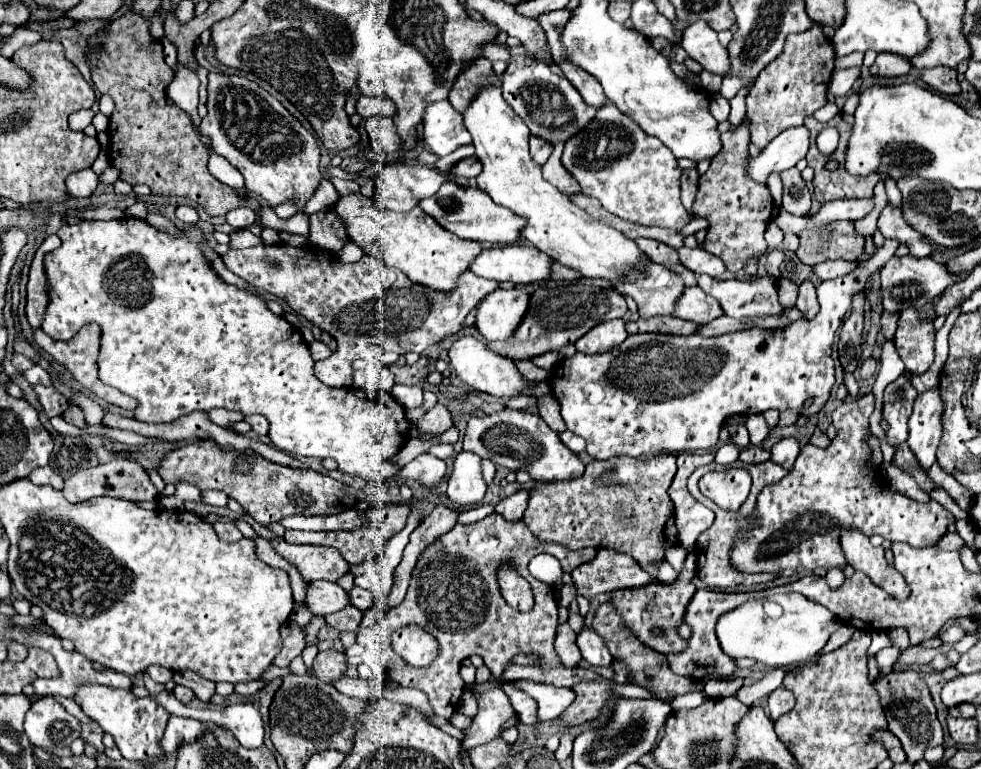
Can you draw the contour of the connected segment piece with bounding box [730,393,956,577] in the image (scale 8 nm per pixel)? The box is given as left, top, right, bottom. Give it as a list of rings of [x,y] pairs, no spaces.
[[[872,393],[862,395],[860,399],[856,399],[856,401],[852,401],[852,403],[840,405],[840,407],[832,413],[834,427],[836,427],[836,439],[830,443],[830,447],[826,447],[826,449],[808,449],[808,447],[804,445],[804,447],[800,449],[800,455],[798,455],[794,467],[790,469],[790,473],[788,473],[780,483],[768,485],[768,487],[764,487],[764,489],[760,491],[758,501],[756,501],[756,507],[754,507],[754,513],[752,513],[752,517],[756,517],[758,523],[756,523],[744,537],[736,537],[734,543],[732,543],[730,565],[732,565],[734,569],[744,571],[744,573],[776,573],[776,575],[780,575],[780,577],[792,577],[792,575],[796,575],[796,573],[800,573],[800,571],[814,571],[816,567],[824,567],[824,569],[838,567],[838,569],[844,569],[844,567],[846,567],[846,557],[844,557],[844,551],[842,551],[842,547],[840,547],[840,533],[842,533],[844,529],[856,529],[856,531],[864,533],[866,537],[882,535],[884,539],[890,539],[890,541],[894,541],[894,543],[896,543],[896,541],[906,541],[906,543],[912,545],[912,547],[934,547],[934,545],[946,535],[948,525],[956,521],[954,515],[952,515],[950,511],[946,511],[940,503],[936,503],[936,501],[932,501],[932,499],[930,499],[928,503],[916,503],[914,499],[910,499],[910,497],[906,497],[906,495],[902,495],[902,493],[892,491],[892,489],[884,483],[880,471],[878,471],[876,467],[872,467],[872,449],[868,447],[868,419],[870,419],[872,411],[874,411],[874,395],[872,395]]]

